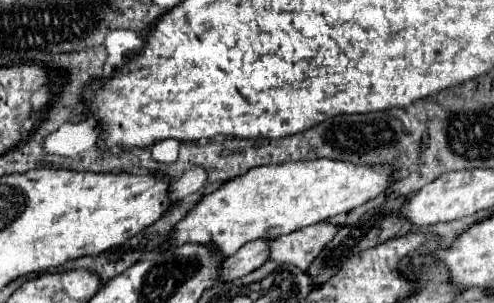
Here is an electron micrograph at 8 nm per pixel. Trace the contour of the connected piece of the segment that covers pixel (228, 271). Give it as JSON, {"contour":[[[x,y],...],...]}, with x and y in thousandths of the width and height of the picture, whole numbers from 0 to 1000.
{"contour":[[[522,789],[522,795],[498,802],[494,815],[482,822],[482,835],[453,855],[449,914],[457,927],[494,914],[498,901],[530,881],[543,855],[547,855],[547,795],[543,789]]]}

